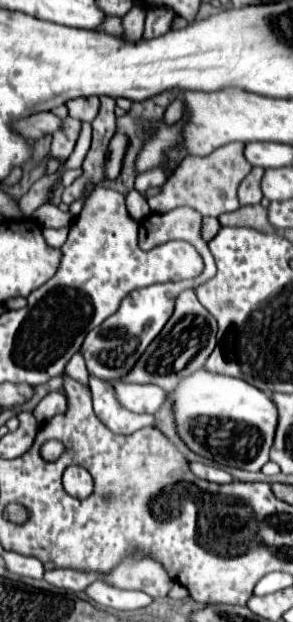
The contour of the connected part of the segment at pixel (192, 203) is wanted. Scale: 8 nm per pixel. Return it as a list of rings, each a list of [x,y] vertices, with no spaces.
[[[225,144],[217,150],[213,150],[207,156],[193,156],[187,154],[177,162],[177,166],[171,170],[165,188],[155,196],[149,198],[151,212],[165,214],[177,206],[189,206],[197,210],[201,216],[221,216],[225,212],[233,212],[239,208],[237,200],[237,188],[241,180],[251,172],[251,164],[245,160],[245,144]]]

